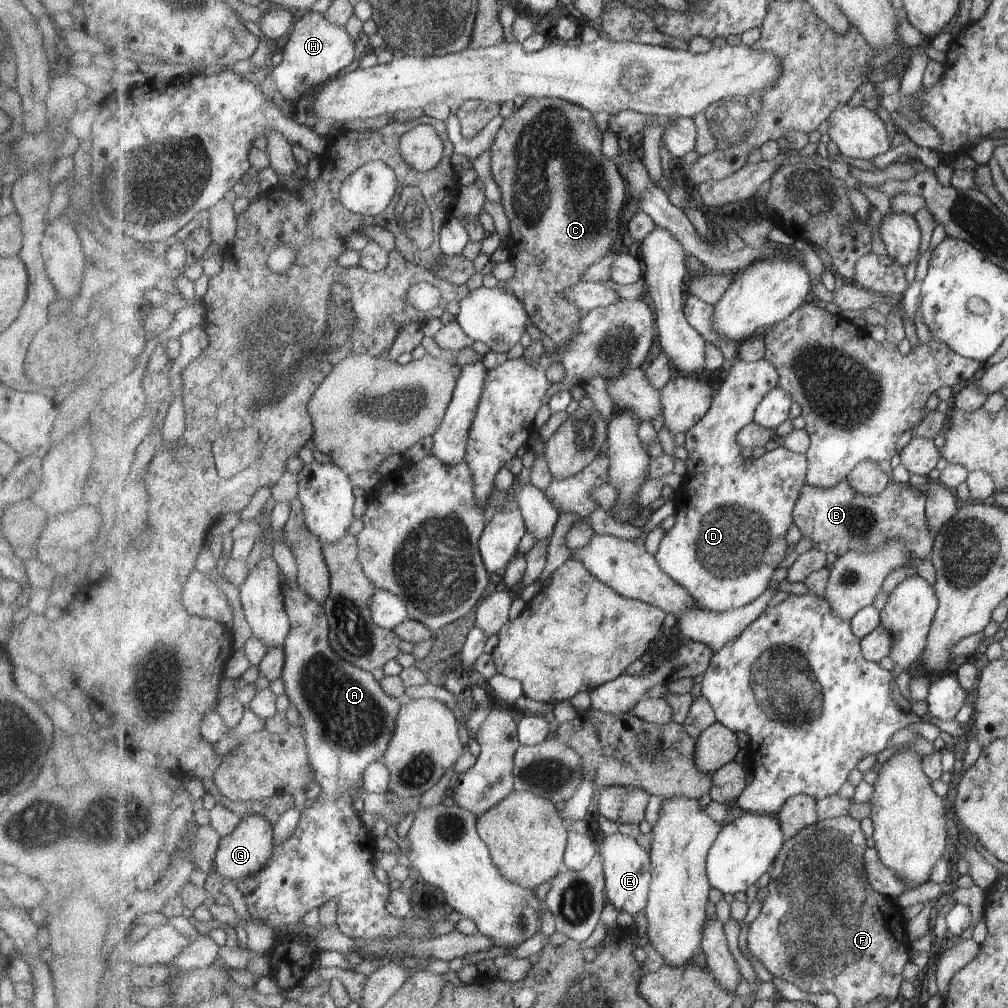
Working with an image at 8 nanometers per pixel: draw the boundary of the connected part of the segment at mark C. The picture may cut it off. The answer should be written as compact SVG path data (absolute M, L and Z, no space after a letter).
M550 97L541 99L531 98L515 114L505 120L490 150L492 175L501 189L502 207L510 220L511 238L513 238L513 244L509 246L511 248L511 262L513 262L514 266L517 266L515 277L511 278L508 282L501 282L499 286L503 289L505 288L504 290L507 290L507 292L512 292L516 298L519 298L524 303L534 326L549 336L559 347L570 343L580 328L583 318L581 310L564 296L564 291L570 285L580 283L590 266L605 258L609 250L613 248L613 244L615 244L615 240L619 236L619 223L621 221L623 207L626 206L626 202L629 200L628 182L622 176L618 164L613 162L614 160L606 158L605 154L601 152L601 146L603 146L603 127L597 126L595 116L593 115L594 113L588 109L582 108L577 104L569 103L567 100Z

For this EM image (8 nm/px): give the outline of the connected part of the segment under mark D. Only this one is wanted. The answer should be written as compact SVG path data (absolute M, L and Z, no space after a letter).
M739 359L733 363L732 370L727 373L717 394L714 396L711 409L694 428L691 428L686 433L684 447L689 454L686 462L692 465L692 468L689 469L684 485L679 491L675 491L675 496L673 497L676 505L676 523L666 532L666 535L660 542L658 551L654 554L661 569L663 569L673 581L683 586L683 588L693 596L693 599L696 601L696 606L699 609L717 613L725 613L726 611L733 611L748 606L771 587L770 584L772 583L773 574L787 556L785 555L785 550L787 550L789 546L787 546L787 542L785 542L785 534L787 534L787 530L791 528L791 524L794 523L796 503L800 498L803 488L806 486L809 469L808 457L806 455L792 452L784 446L777 447L775 450L765 453L760 458L750 457L747 459L741 456L741 446L737 443L737 436L744 427L754 423L754 417L756 416L759 404L761 404L765 396L768 396L769 392L772 392L780 384L780 373L777 371L776 366L766 359L751 363Z

